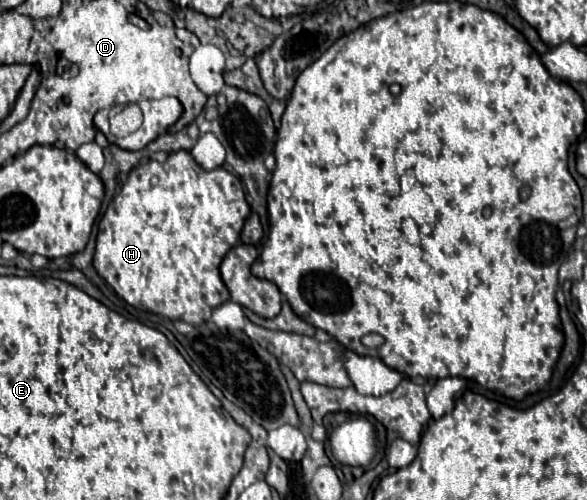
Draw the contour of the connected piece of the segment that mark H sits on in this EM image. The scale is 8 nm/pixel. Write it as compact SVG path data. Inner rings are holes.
M186 150L170 154L166 162L148 160L128 174L128 180L102 216L98 224L94 268L131 306L172 320L202 324L210 320L216 306L230 300L230 292L220 278L220 262L226 252L236 246L248 214L250 206L242 182L226 168L220 166L208 172L200 168Z

